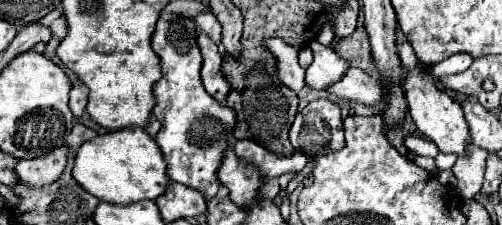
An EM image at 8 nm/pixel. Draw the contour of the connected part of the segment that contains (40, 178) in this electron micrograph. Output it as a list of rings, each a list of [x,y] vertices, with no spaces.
[[[60,146],[46,156],[34,160],[20,160],[16,164],[16,174],[24,184],[44,186],[60,178],[60,174],[66,168],[66,160],[68,160],[68,146]]]

